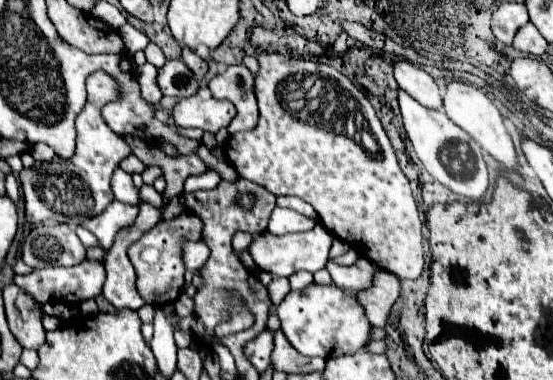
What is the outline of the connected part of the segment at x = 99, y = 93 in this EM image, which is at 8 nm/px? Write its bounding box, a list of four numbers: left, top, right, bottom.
[19,73,129,225]

